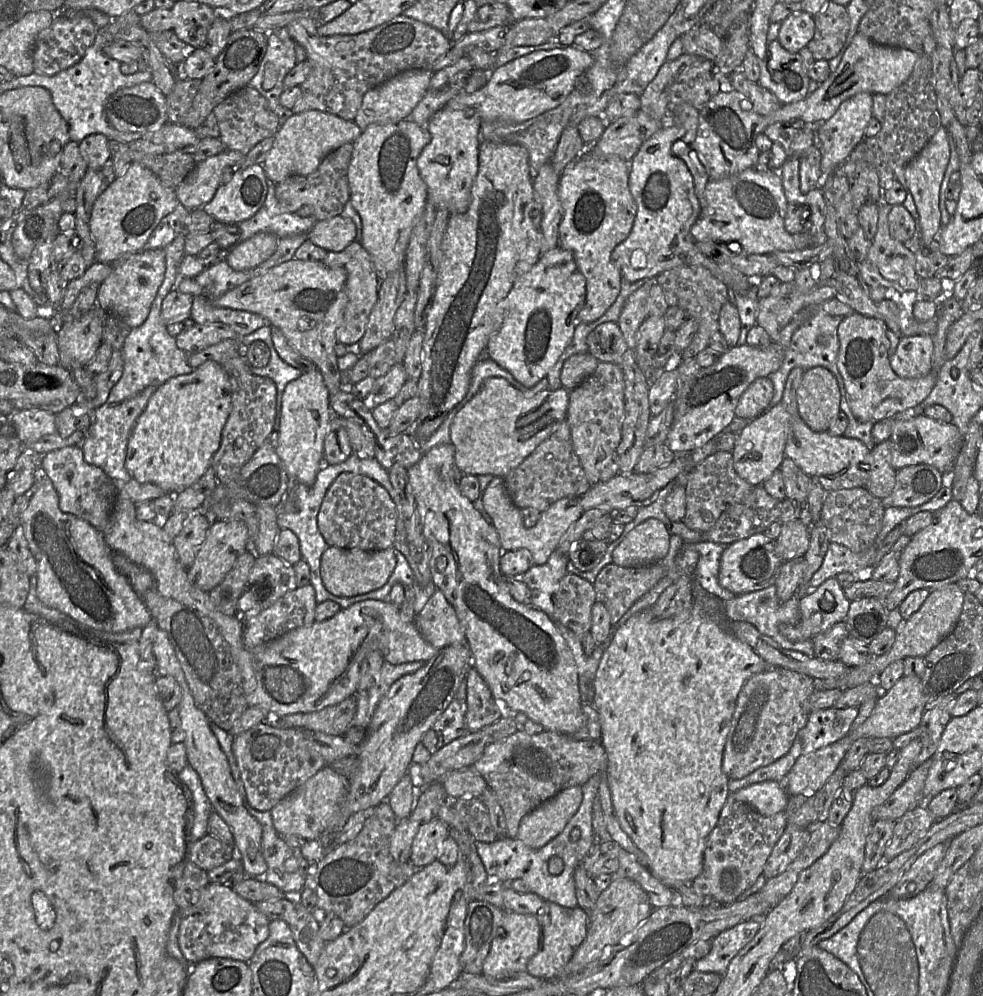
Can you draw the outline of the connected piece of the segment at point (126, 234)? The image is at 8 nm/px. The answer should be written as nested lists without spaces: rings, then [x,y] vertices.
[[[131,162],[126,172],[111,181],[94,202],[90,230],[96,243],[96,261],[113,264],[126,254],[146,249],[148,239],[161,219],[171,213],[179,203],[174,189],[165,187],[149,169]]]

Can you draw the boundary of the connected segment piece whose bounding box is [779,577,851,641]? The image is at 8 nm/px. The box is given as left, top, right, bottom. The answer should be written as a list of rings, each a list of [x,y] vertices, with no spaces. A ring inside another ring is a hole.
[[[837,577],[829,578],[814,591],[800,596],[800,622],[780,624],[779,631],[790,641],[813,639],[834,624],[845,621],[850,603]]]

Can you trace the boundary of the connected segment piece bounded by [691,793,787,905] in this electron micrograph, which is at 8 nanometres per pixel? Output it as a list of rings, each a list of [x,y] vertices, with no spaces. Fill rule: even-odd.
[[[731,793],[723,805],[704,851],[703,870],[692,882],[699,894],[712,896],[721,905],[729,905],[763,874],[764,865],[787,825],[785,812],[772,816],[759,814],[749,805],[737,801]]]

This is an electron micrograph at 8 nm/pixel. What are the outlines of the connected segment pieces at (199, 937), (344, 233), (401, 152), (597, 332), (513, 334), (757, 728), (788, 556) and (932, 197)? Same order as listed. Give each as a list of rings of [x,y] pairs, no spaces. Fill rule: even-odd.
[[[210,884],[202,890],[200,901],[189,908],[179,909],[180,917],[178,944],[189,965],[196,965],[210,958],[225,958],[249,963],[257,947],[269,936],[270,920],[255,904],[241,898],[229,885]]]
[[[341,214],[315,223],[307,234],[311,242],[325,250],[340,252],[356,237],[356,225]]]
[[[403,119],[394,124],[371,124],[353,142],[348,167],[350,201],[362,220],[361,244],[370,254],[380,281],[404,265],[412,229],[424,214],[427,187],[419,174],[417,159],[430,139],[431,134],[426,125]]]
[[[605,322],[593,329],[586,338],[588,352],[599,362],[609,362],[621,367],[627,344],[616,322]]]
[[[560,246],[542,254],[538,262],[519,276],[504,300],[504,321],[487,343],[490,358],[506,369],[523,386],[531,388],[546,378],[565,348],[570,344],[578,313],[586,299],[586,279],[578,269],[574,255]]]
[[[769,667],[746,681],[737,697],[722,757],[722,770],[730,780],[741,779],[773,763],[790,750],[797,733],[807,723],[808,699],[815,690],[812,677],[782,667]]]
[[[800,519],[782,524],[781,533],[776,540],[776,551],[786,562],[804,557],[809,548],[810,529]]]
[[[940,126],[922,151],[904,167],[905,179],[919,215],[918,238],[924,242],[931,242],[941,230],[939,195],[949,158],[948,132],[945,127]]]

